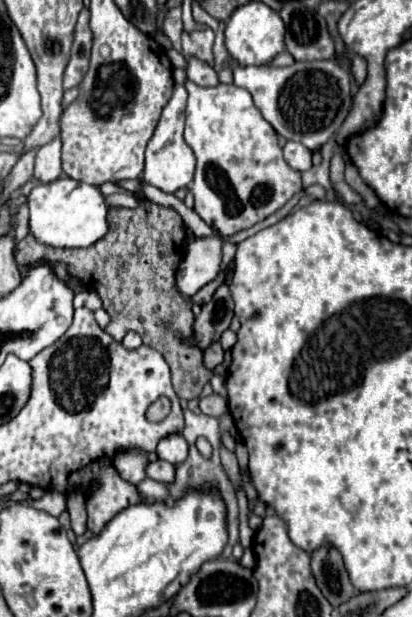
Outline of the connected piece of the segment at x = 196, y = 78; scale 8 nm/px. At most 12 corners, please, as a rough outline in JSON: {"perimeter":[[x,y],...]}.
{"perimeter":[[195,56],[187,60],[187,78],[197,86],[219,84],[217,72]]}

